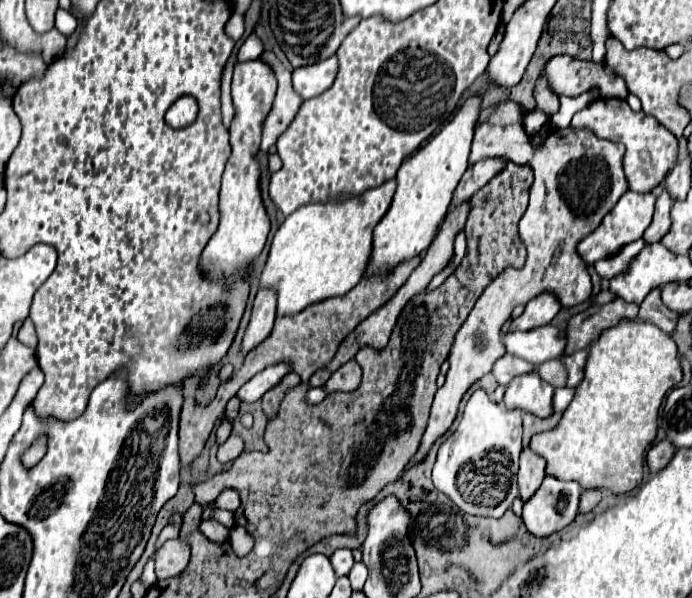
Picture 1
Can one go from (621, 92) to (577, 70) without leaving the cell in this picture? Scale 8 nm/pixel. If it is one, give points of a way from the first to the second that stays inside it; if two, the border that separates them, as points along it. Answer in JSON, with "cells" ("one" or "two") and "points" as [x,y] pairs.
{"cells":"one","points":[[604,84],[579,64]]}

